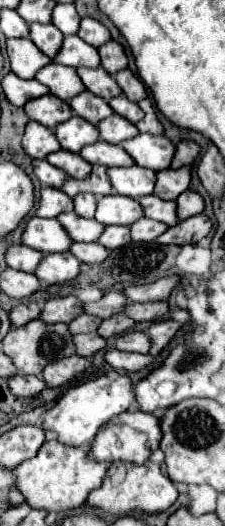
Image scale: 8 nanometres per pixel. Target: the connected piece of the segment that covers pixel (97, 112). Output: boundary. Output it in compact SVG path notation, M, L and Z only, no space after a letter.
M85 89L83 93L79 93L77 97L73 97L73 99L69 101L69 105L71 105L71 109L73 109L79 117L83 117L85 121L89 121L89 123L93 123L93 125L97 125L101 119L105 119L105 117L109 117L109 115L113 113L113 109L105 103L105 99L93 95L93 93L87 91L87 89Z

